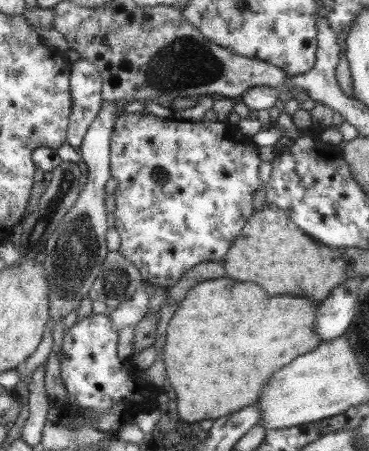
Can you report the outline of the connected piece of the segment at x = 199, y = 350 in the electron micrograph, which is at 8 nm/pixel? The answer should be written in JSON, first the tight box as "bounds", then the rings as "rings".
{"bounds":[162,278,321,425],"rings":[[[229,278],[205,280],[205,282],[201,282],[201,284],[197,284],[195,288],[191,288],[187,291],[185,300],[179,302],[179,306],[176,306],[176,308],[177,310],[173,312],[166,327],[165,343],[162,347],[162,360],[167,380],[169,380],[169,386],[173,388],[173,392],[175,392],[173,403],[176,405],[177,416],[188,423],[202,422],[207,425],[216,418],[229,414],[229,412],[234,413],[241,410],[243,406],[247,406],[247,404],[253,404],[255,400],[258,400],[257,394],[259,394],[263,382],[265,382],[275,370],[279,370],[281,366],[289,364],[295,356],[313,350],[321,342],[321,338],[318,338],[317,333],[311,332],[311,328],[315,328],[315,324],[313,324],[313,320],[315,320],[315,308],[313,308],[307,300],[289,298],[289,296],[267,298],[267,294],[265,294],[257,284],[251,284],[251,282],[243,282],[243,284],[241,284],[241,282],[231,282]]]}

